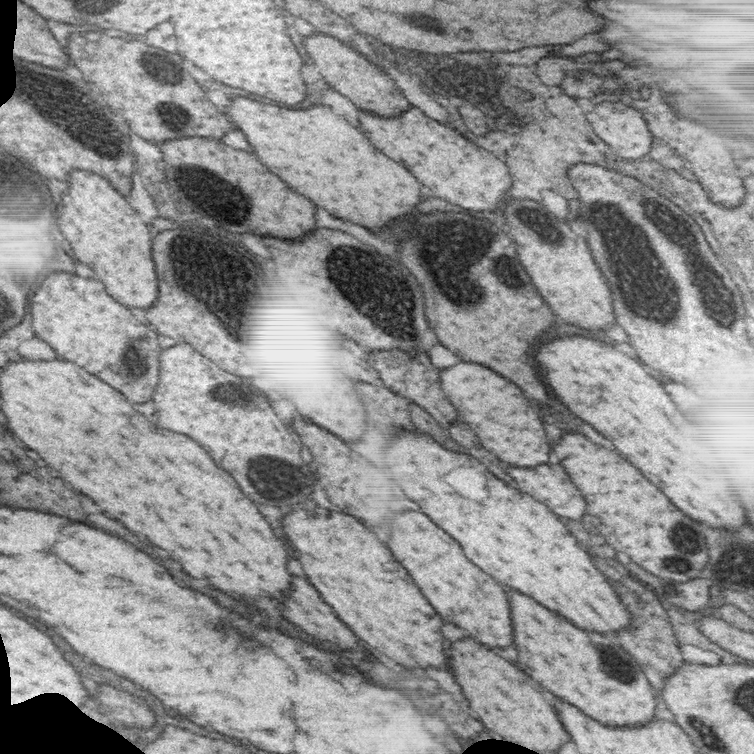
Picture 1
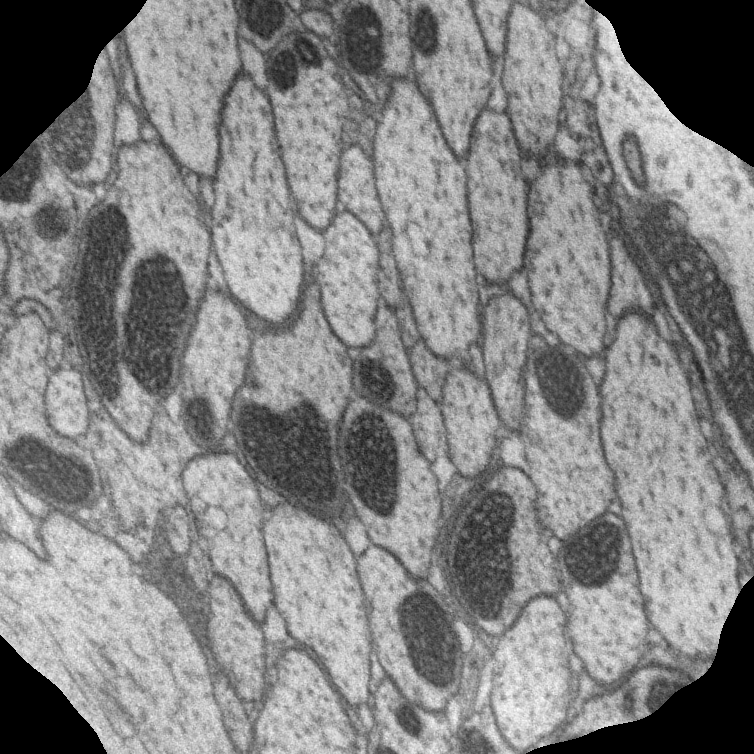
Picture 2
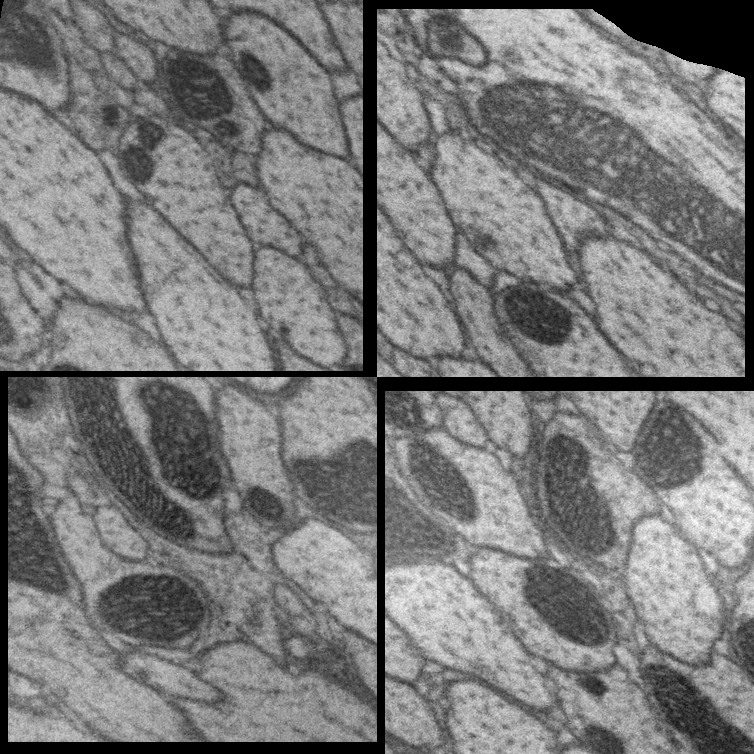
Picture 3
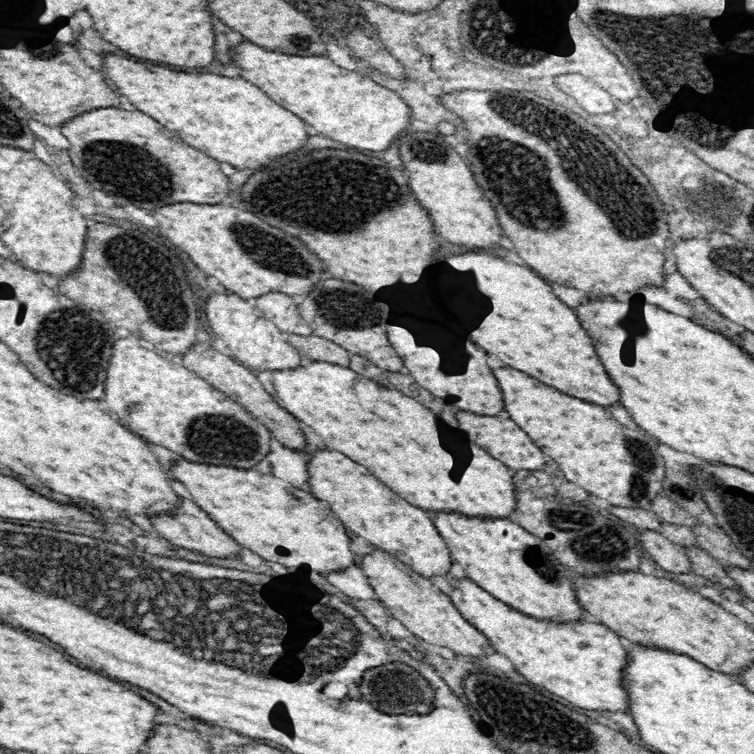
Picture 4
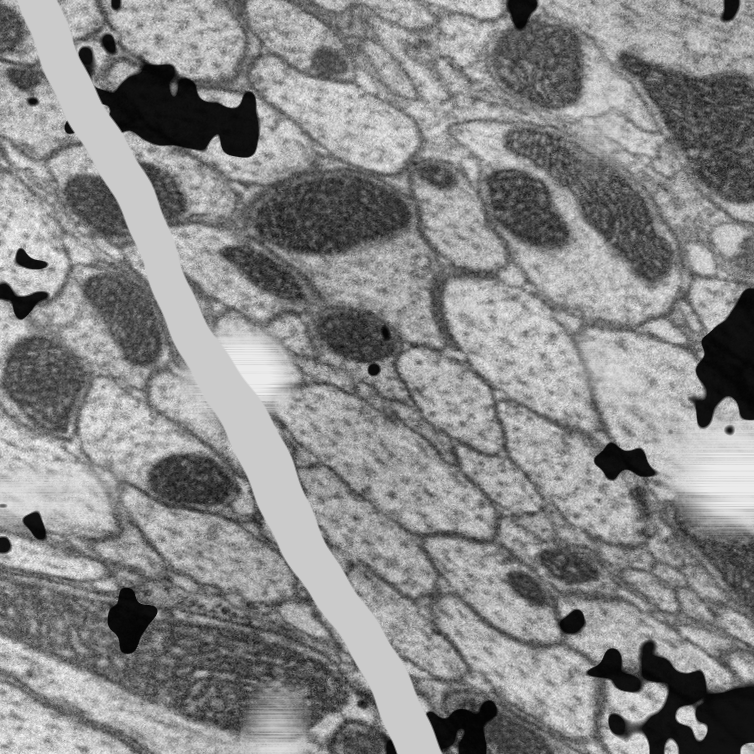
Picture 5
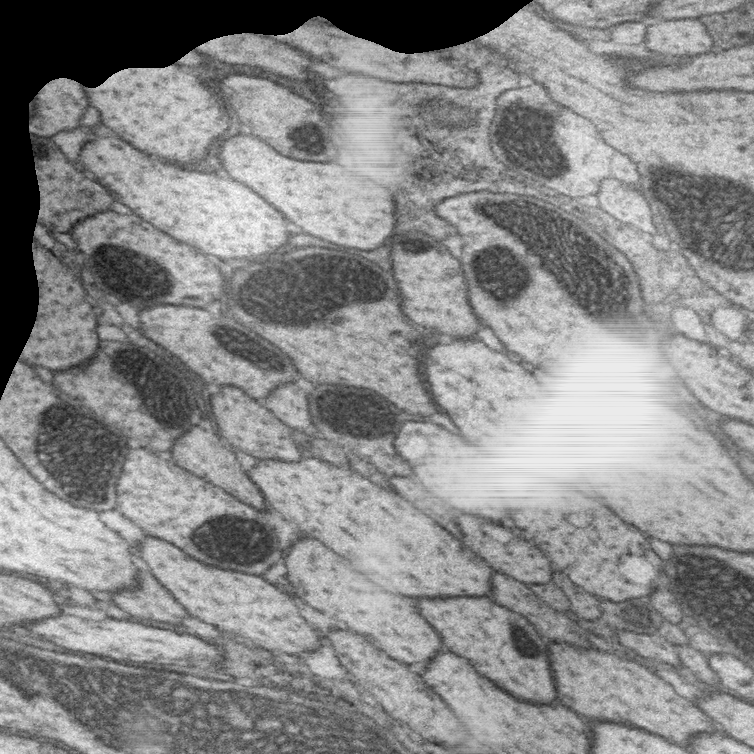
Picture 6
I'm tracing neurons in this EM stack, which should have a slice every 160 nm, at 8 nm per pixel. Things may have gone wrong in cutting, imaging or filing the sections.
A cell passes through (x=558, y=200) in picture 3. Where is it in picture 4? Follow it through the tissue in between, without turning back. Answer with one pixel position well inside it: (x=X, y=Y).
(x=191, y=528)

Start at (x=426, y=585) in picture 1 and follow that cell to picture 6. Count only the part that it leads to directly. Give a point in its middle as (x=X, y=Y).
(x=327, y=583)

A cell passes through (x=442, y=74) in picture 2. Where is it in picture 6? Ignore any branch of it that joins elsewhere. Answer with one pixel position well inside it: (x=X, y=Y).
(x=502, y=647)

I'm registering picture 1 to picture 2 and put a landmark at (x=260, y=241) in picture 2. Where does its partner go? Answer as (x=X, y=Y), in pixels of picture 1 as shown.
(x=584, y=378)

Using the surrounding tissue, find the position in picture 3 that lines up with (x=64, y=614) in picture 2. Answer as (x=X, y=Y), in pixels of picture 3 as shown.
(x=225, y=723)

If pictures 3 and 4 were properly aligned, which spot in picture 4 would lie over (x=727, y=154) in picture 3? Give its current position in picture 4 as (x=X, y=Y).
(x=98, y=656)

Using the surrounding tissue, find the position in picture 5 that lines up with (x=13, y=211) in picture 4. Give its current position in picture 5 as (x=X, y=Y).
(x=6, y=249)

